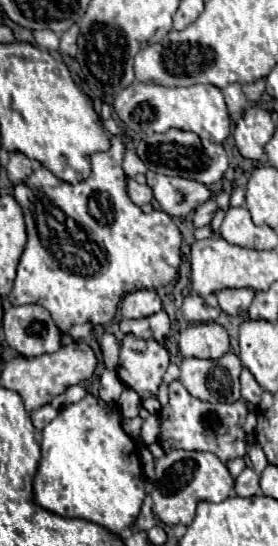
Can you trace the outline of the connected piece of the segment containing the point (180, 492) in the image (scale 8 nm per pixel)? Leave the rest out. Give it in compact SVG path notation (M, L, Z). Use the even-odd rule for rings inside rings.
M171 450L163 458L155 460L155 488L151 492L153 512L167 526L191 524L195 518L197 502L223 502L233 490L233 476L227 466L211 452L189 452L189 450Z

